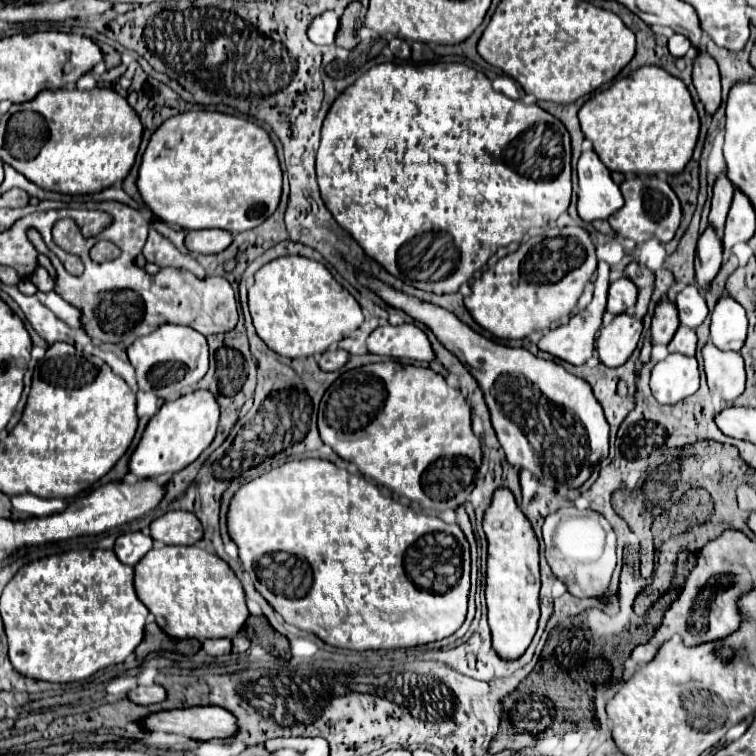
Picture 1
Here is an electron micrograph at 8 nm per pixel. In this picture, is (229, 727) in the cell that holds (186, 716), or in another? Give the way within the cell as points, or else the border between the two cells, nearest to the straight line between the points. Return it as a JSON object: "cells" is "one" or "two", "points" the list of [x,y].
{"cells":"one","points":[[208,726]]}

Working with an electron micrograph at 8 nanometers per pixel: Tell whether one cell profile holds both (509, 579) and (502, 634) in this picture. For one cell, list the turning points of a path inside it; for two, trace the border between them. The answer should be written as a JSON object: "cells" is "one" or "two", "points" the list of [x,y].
{"cells":"one","points":[[509,607]]}

